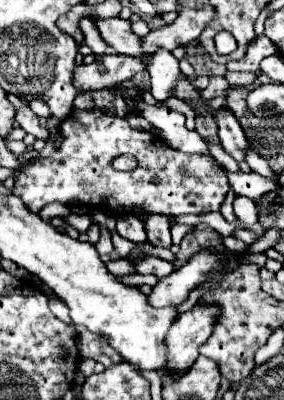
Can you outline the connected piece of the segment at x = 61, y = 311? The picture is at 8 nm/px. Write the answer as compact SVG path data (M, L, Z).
M50 300L50 310L52 314L58 318L58 320L64 320L64 322L70 322L70 316L68 316L68 306L62 302L62 300Z

